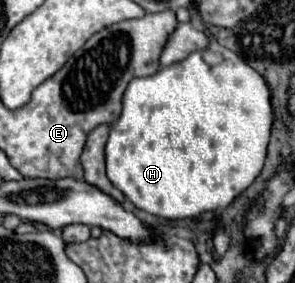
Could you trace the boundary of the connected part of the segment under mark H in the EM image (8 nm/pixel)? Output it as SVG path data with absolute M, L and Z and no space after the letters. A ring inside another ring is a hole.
M215 40L205 50L197 50L181 62L157 70L153 76L133 78L123 94L123 110L109 130L105 146L107 178L139 210L153 216L179 220L195 218L207 210L227 208L259 176L269 134L273 110L269 88L249 64L243 64L235 52Z

